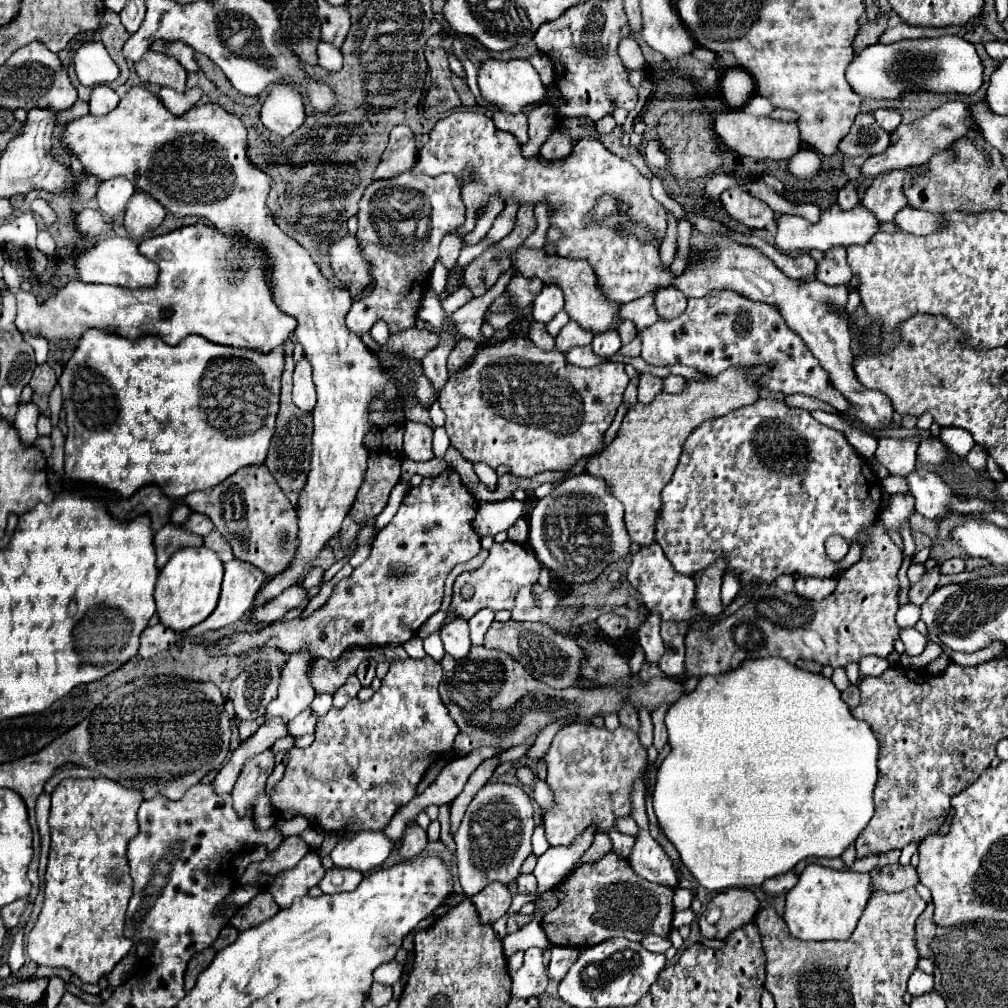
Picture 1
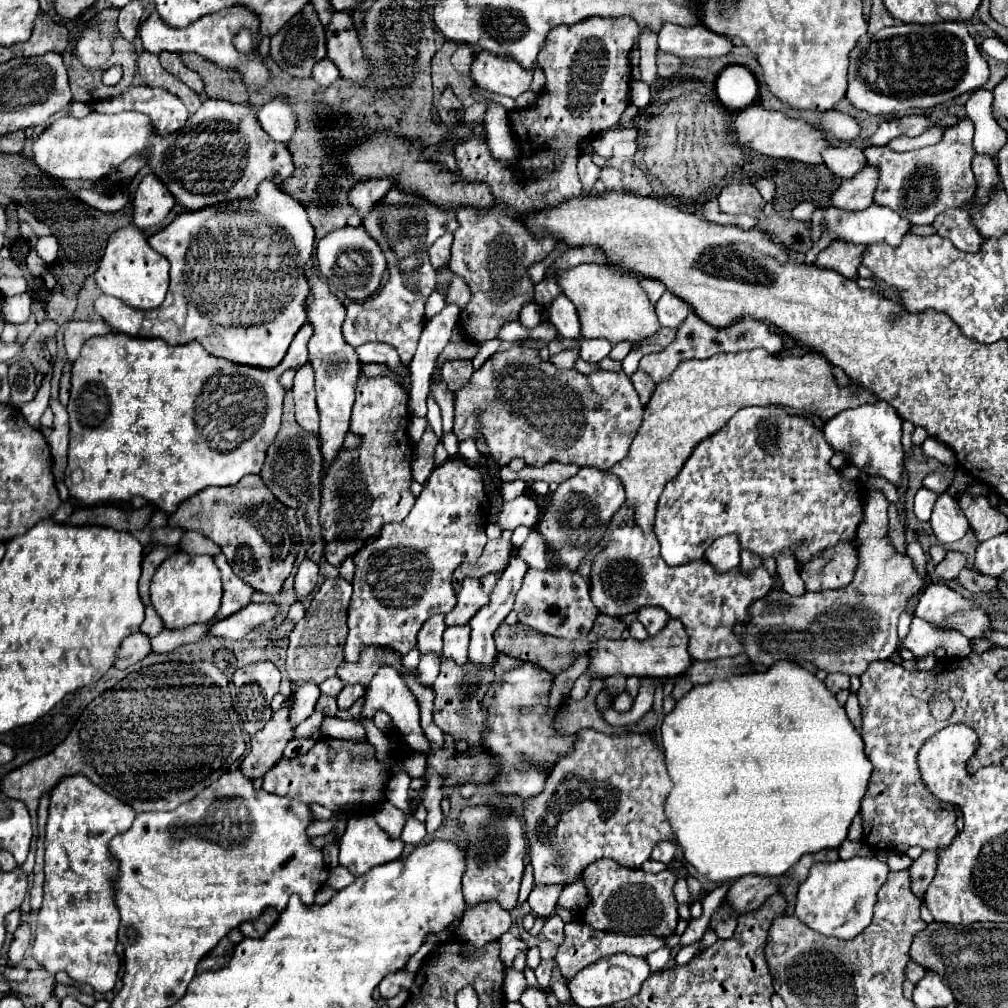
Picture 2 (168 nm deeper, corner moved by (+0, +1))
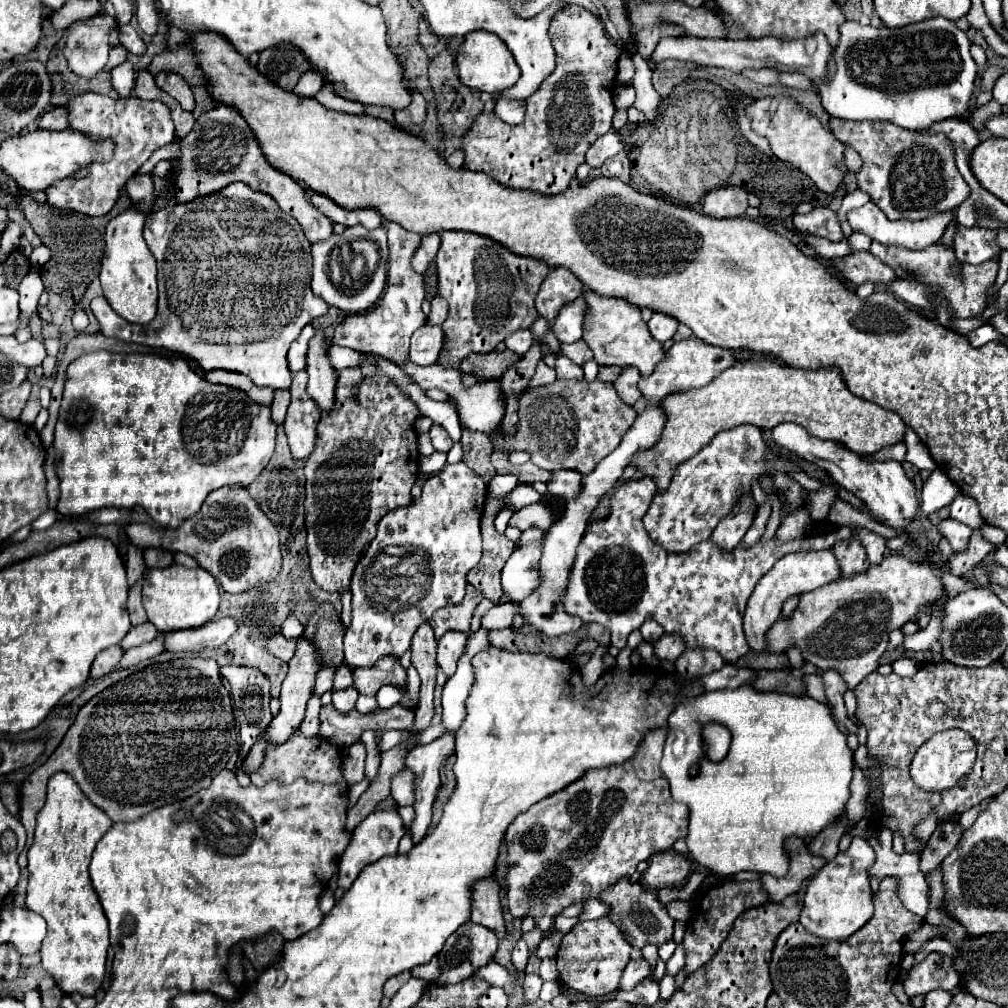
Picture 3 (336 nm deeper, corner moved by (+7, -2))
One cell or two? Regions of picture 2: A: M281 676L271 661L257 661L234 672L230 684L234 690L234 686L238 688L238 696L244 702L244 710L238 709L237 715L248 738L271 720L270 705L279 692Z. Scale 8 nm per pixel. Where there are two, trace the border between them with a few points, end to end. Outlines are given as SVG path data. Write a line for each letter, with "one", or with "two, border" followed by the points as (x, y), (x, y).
A: one

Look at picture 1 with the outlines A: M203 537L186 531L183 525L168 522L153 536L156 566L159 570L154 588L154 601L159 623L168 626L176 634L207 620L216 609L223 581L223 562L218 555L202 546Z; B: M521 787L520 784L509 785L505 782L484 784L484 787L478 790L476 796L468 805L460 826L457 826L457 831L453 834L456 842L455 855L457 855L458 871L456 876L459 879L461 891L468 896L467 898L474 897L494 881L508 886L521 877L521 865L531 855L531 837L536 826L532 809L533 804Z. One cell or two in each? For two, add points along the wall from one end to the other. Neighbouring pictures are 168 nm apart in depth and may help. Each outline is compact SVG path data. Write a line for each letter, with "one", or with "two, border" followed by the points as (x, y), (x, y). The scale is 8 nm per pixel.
A: two, border (201, 546), (181, 547), (159, 570)
B: one

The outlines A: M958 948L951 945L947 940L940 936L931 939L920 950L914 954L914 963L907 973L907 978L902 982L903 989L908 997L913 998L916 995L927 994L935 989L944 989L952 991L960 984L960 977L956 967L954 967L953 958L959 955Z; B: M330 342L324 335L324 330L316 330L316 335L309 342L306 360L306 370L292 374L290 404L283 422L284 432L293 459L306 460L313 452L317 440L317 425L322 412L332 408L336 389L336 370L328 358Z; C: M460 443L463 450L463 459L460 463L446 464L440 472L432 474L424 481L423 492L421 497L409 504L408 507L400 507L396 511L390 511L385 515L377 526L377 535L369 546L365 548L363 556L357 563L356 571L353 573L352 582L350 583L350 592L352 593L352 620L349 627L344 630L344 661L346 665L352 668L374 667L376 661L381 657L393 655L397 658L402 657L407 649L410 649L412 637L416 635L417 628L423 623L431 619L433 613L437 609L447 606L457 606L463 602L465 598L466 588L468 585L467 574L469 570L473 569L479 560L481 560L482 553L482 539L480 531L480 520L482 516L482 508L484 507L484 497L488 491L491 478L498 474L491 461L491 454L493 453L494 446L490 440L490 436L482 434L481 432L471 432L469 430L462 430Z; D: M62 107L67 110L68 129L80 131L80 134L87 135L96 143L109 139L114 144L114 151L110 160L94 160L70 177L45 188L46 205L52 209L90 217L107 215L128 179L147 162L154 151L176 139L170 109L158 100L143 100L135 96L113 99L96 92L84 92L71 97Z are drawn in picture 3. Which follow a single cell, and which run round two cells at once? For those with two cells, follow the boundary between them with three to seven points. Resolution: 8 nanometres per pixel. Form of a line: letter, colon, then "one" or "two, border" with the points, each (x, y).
A: two, border (952, 958), (938, 951), (933, 951), (929, 952), (912, 967)
B: two, border (306, 370), (306, 391), (316, 402), (321, 412)
C: two, border (461, 462), (470, 466), (483, 479), (487, 488)
D: one

